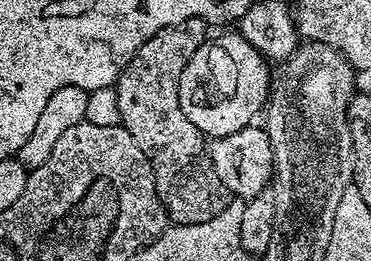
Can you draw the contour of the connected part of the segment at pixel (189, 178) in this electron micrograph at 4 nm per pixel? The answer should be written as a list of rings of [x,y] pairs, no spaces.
[[[186,19],[184,23],[153,33],[153,37],[133,53],[113,88],[115,107],[119,110],[118,122],[131,134],[133,141],[141,145],[141,153],[145,153],[153,169],[155,188],[167,211],[167,218],[181,227],[217,217],[233,198],[209,170],[204,159],[205,136],[185,117],[178,99],[182,70],[194,51],[208,38],[207,31],[209,25],[205,20]]]

